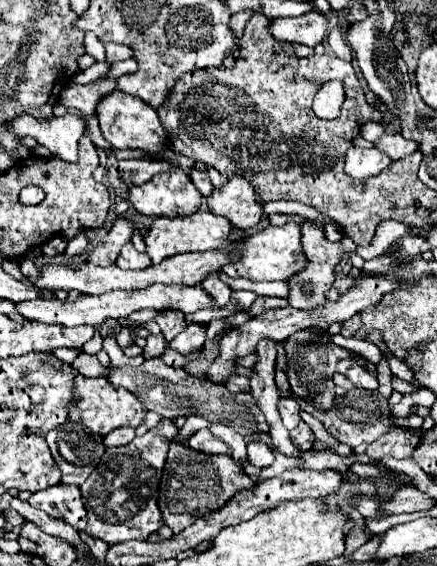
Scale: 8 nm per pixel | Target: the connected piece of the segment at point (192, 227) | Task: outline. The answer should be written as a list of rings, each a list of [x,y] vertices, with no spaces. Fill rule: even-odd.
[[[197,211],[189,217],[159,217],[151,223],[149,231],[143,235],[145,253],[151,257],[153,263],[161,263],[161,259],[177,253],[191,253],[191,251],[211,251],[221,249],[231,233],[231,223],[225,217],[217,217],[209,211]]]

